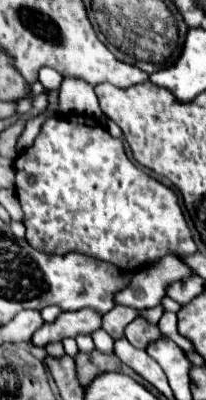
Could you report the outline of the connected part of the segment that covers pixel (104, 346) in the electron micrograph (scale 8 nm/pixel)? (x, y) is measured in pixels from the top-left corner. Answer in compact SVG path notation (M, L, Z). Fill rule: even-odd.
M103 329L95 331L91 337L93 337L93 343L95 343L97 351L101 351L101 353L113 353L113 339Z

